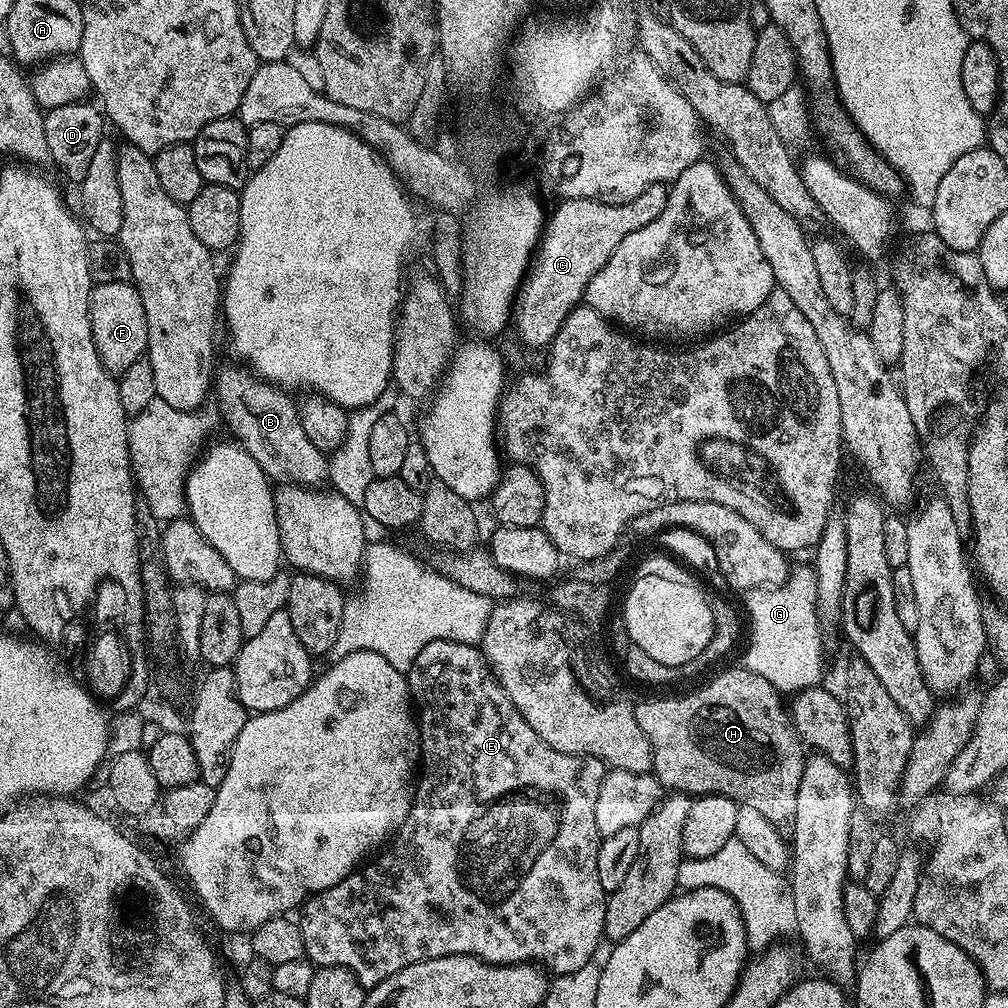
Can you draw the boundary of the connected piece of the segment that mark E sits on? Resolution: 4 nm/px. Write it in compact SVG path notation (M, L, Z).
M453 640L430 642L430 646L423 648L418 658L414 658L411 668L406 673L406 679L406 687L412 698L415 715L418 717L422 761L418 779L414 784L412 809L400 831L395 833L396 845L389 852L381 851L373 864L365 863L359 870L352 871L342 882L317 892L315 896L310 896L304 901L304 917L299 917L298 923L305 957L313 965L321 968L350 970L365 989L373 988L378 982L390 978L390 974L398 974L398 970L406 966L414 966L414 962L422 962L426 958L442 958L450 954L476 956L491 964L535 962L549 973L554 972L557 977L570 975L593 963L592 955L604 940L606 906L609 898L609 893L602 890L602 882L598 882L598 850L602 837L598 830L598 822L594 822L594 806L598 806L598 790L602 786L606 771L604 761L593 756L562 754L546 746L546 742L542 742L542 738L538 738L538 734L530 730L526 718L522 718L514 702L510 702L506 690L502 690L488 663L484 661L484 653L479 647L459 644Z

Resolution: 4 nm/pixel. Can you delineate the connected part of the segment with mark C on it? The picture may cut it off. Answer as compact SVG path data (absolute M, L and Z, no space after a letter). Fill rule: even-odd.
M668 184L646 186L646 190L642 190L638 198L621 204L604 204L602 201L586 198L564 198L560 200L561 204L553 212L551 209L544 234L540 238L535 257L530 265L530 271L514 305L514 328L516 324L516 332L526 347L547 349L552 339L558 334L558 330L562 330L562 322L566 322L566 318L583 301L584 291L590 278L594 278L594 274L598 274L598 270L602 270L602 266L610 262L610 254L614 254L614 250L622 246L622 238L626 238L626 234L634 234L634 230L642 230L642 226L650 226L650 222L654 222L654 218L658 218L658 214L666 210L668 189Z

